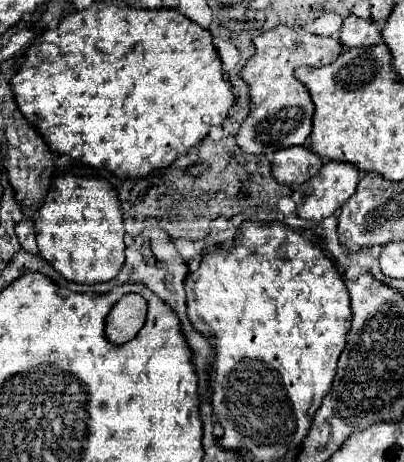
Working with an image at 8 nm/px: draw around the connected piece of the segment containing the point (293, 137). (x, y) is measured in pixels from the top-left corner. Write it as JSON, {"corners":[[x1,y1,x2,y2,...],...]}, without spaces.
{"corners":[[277,25,255,37,253,43,257,53,247,61,241,77,249,85,251,103,255,107,243,121,237,143,245,153,263,153,269,157,279,149,307,143,313,129,315,103,309,97,309,89,295,77,295,69,301,65,329,65,343,53,343,47,333,37,321,37,297,25]]}

